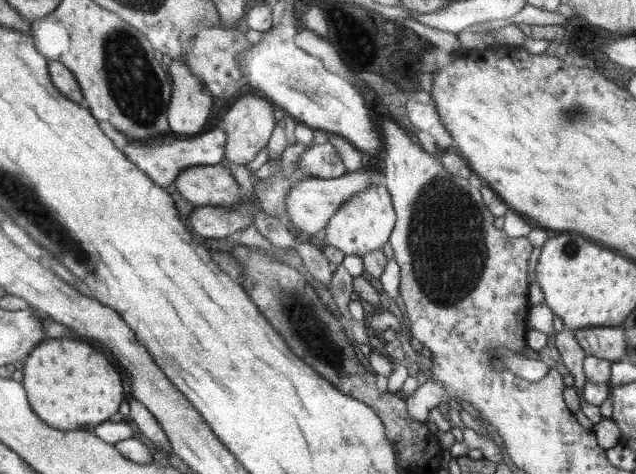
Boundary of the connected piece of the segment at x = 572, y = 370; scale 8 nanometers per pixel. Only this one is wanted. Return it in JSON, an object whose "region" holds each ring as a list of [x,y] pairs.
{"region":[[[561,330],[556,334],[555,346],[560,353],[560,360],[565,365],[569,374],[574,377],[574,386],[581,391],[580,402],[585,401],[582,391],[585,385],[585,372],[583,371],[585,351],[576,343],[574,333],[571,330]]]}

